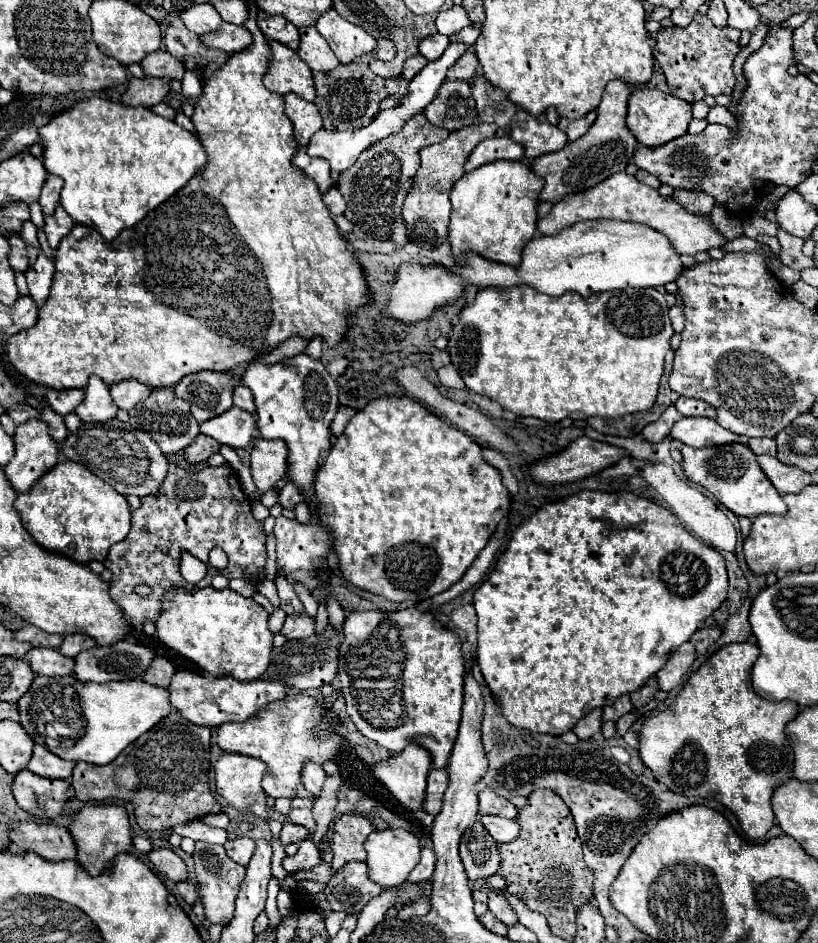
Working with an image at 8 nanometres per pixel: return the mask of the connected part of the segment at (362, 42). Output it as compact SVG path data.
M334 9L320 17L316 29L328 41L330 49L340 59L340 63L352 63L356 57L372 53L376 49L376 39L370 33L348 23Z

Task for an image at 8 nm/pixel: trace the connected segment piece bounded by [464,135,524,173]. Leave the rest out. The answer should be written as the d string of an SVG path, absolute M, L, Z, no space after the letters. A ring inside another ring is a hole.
M508 135L506 137L492 137L492 139L484 139L482 143L476 145L476 149L472 151L472 155L468 157L464 171L474 171L480 165L492 163L492 161L500 161L500 159L508 159L508 161L520 161L524 157L522 145L514 143Z

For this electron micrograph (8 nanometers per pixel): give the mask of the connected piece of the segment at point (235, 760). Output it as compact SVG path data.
M222 753L214 765L216 793L240 813L266 819L266 793L260 785L266 765L260 759Z

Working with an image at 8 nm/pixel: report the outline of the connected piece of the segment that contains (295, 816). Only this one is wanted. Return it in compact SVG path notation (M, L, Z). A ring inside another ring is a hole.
M292 799L292 809L288 813L288 821L294 825L302 825L312 835L316 831L316 823L312 817L312 801L310 799Z

